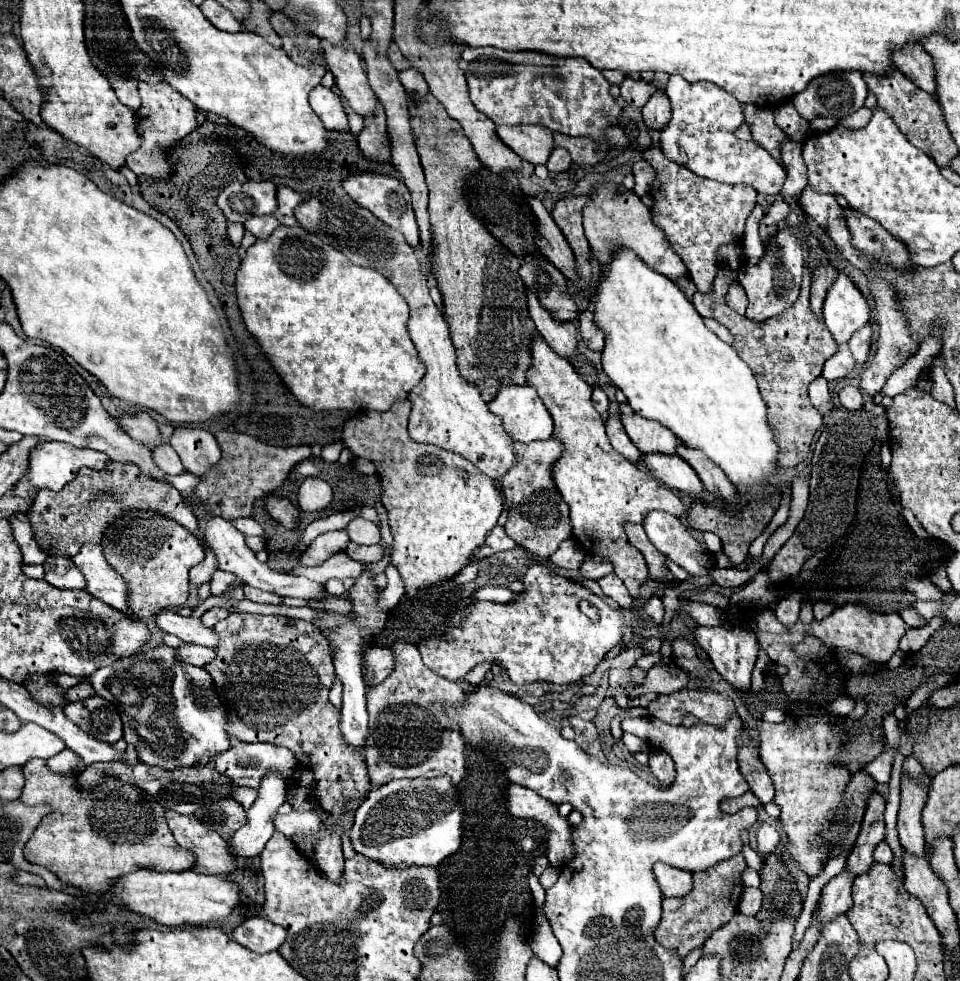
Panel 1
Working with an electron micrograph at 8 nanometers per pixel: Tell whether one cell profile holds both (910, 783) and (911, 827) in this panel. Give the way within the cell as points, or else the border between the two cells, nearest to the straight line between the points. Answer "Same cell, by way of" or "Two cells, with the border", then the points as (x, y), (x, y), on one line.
Same cell, by way of (910, 821)

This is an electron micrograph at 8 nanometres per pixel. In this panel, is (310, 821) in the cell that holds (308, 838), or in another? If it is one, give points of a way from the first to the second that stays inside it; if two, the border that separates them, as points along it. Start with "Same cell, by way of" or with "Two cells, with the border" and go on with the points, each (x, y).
Same cell, by way of (305, 830)

